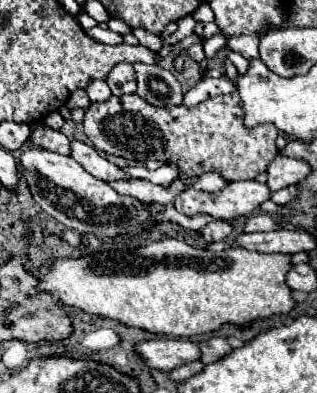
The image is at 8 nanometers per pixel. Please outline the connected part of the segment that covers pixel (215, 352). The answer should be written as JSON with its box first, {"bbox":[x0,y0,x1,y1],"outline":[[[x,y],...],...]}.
{"bbox":[198,337,232,363],"outline":[[[212,337],[208,341],[202,341],[202,343],[198,343],[198,347],[202,353],[202,357],[200,357],[202,363],[214,363],[232,351],[230,345],[222,337]]]}

